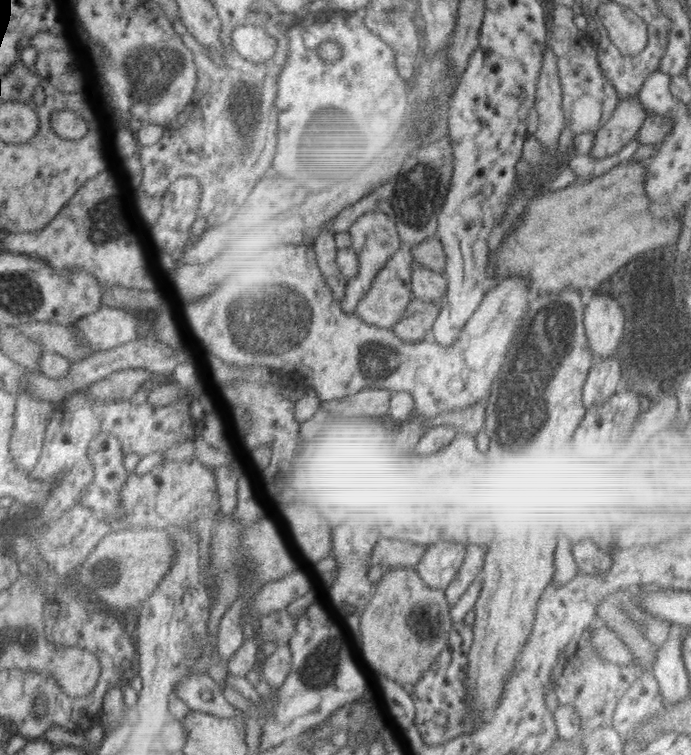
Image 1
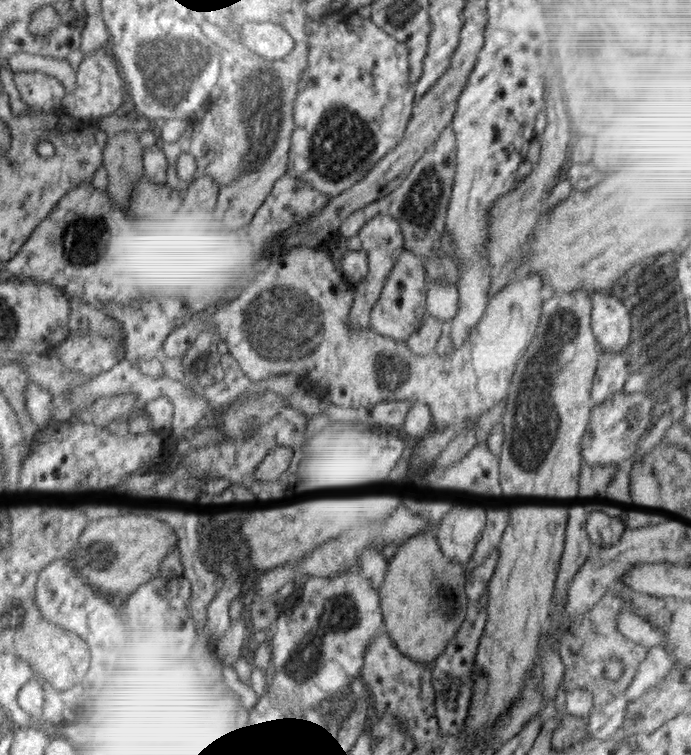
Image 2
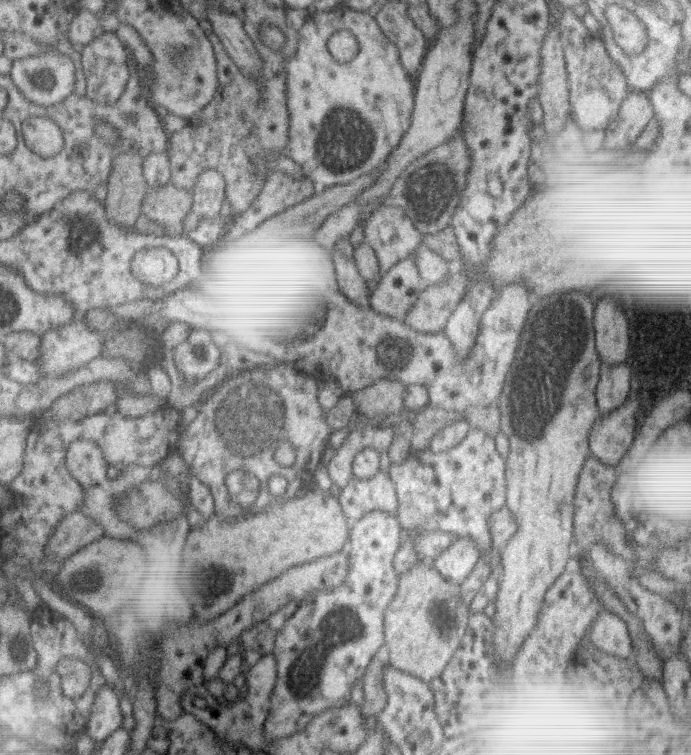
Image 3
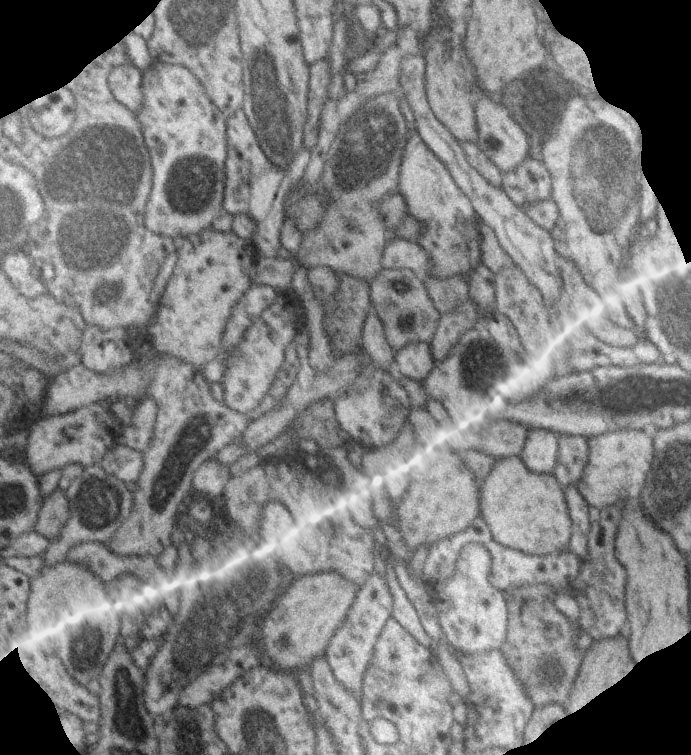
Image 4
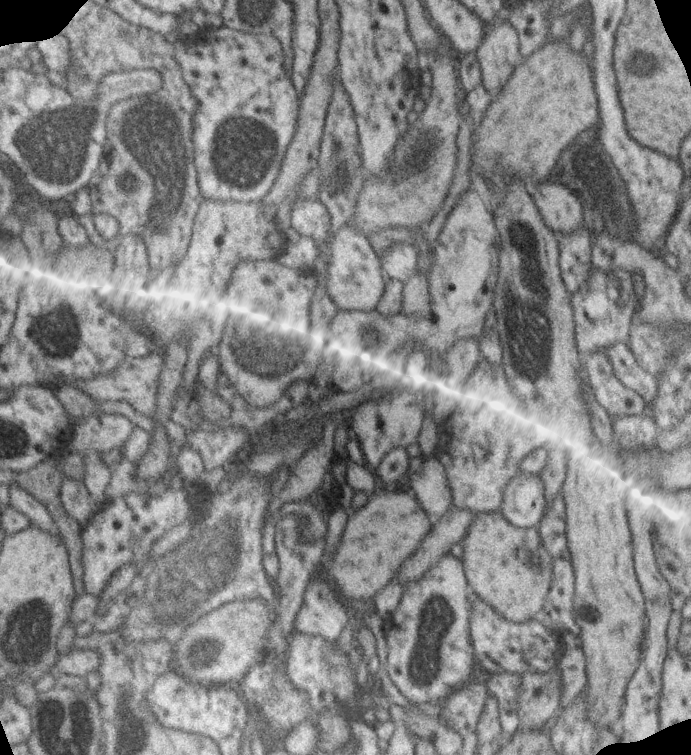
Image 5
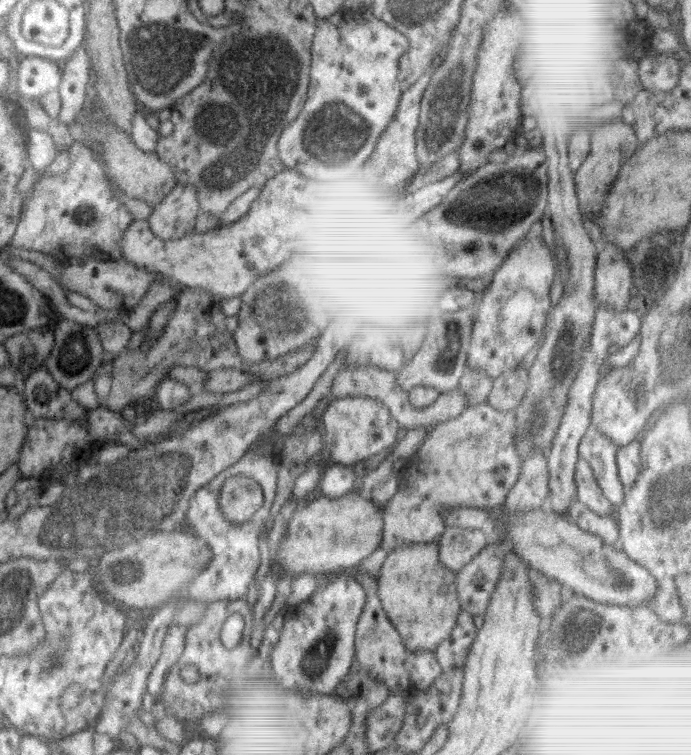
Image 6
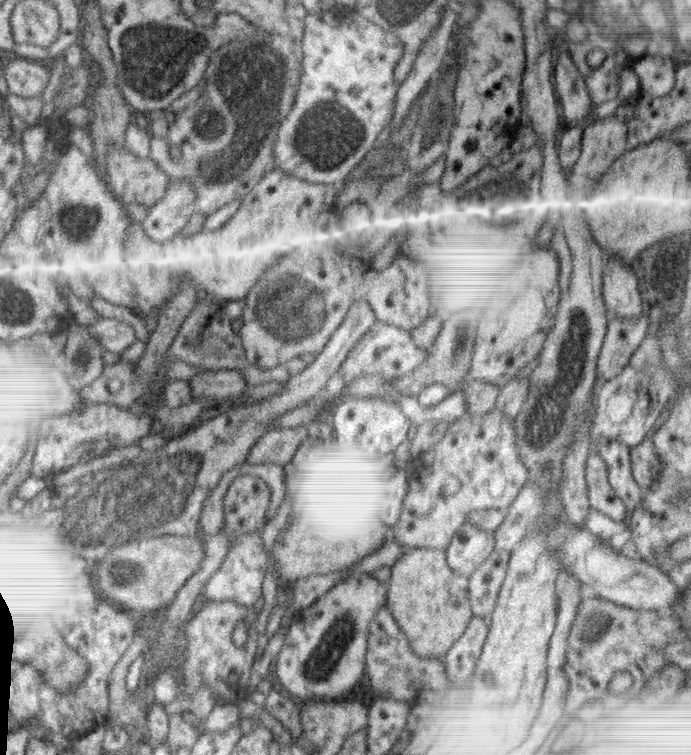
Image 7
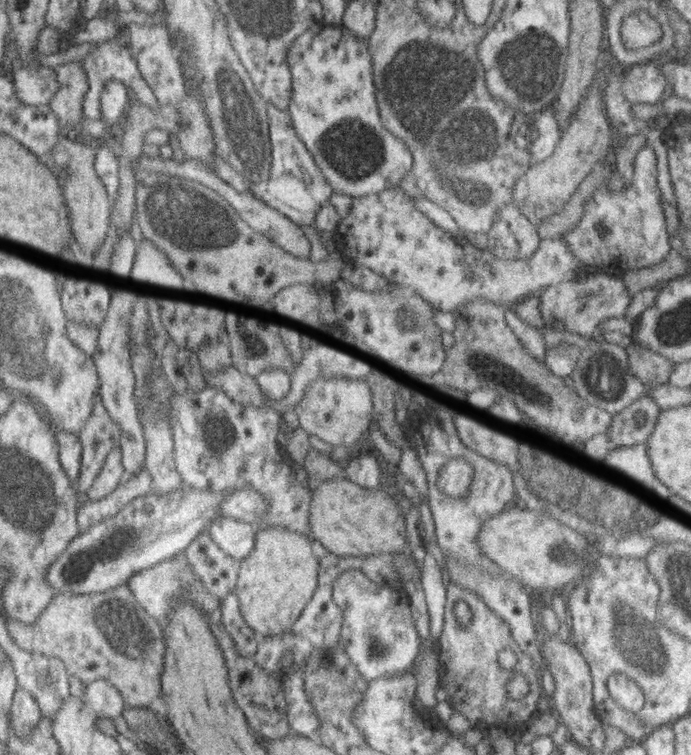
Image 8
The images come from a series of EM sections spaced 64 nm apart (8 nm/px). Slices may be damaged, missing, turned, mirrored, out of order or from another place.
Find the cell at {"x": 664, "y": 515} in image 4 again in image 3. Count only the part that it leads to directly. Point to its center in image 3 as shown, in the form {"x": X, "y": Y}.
{"x": 607, "y": 683}

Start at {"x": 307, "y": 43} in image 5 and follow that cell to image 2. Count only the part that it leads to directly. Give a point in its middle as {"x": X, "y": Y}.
{"x": 448, "y": 12}

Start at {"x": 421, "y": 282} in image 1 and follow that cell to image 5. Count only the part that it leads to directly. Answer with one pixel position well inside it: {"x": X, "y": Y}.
{"x": 400, "y": 261}

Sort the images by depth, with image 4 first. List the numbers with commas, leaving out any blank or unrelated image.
4, 8, 6, 7, 5, 2, 1, 3

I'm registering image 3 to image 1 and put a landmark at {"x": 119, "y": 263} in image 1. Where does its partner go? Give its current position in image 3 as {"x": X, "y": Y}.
{"x": 92, "y": 275}

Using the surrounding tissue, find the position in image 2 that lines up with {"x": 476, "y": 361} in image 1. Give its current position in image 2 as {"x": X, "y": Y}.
{"x": 488, "y": 370}

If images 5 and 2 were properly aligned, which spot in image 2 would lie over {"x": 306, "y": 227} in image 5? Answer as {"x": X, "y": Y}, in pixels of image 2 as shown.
{"x": 369, "y": 239}

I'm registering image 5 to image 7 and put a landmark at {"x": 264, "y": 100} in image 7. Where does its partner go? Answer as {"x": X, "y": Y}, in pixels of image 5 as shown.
{"x": 169, "y": 143}

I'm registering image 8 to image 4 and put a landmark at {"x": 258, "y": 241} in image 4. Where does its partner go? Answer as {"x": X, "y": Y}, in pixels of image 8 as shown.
{"x": 328, "y": 233}

